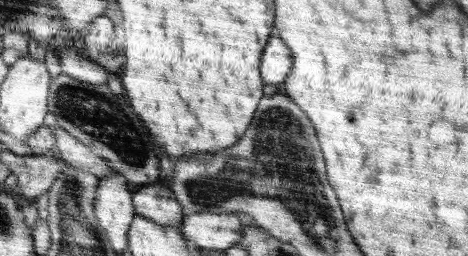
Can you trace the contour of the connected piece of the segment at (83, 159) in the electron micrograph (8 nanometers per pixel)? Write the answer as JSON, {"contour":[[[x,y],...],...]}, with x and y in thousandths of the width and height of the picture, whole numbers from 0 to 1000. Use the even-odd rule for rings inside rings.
{"contour":[[[111,492],[109,516],[118,523],[124,590],[141,641],[167,660],[192,664],[214,691],[256,680],[244,668],[224,621],[201,598],[171,547],[154,535],[139,504]]]}

